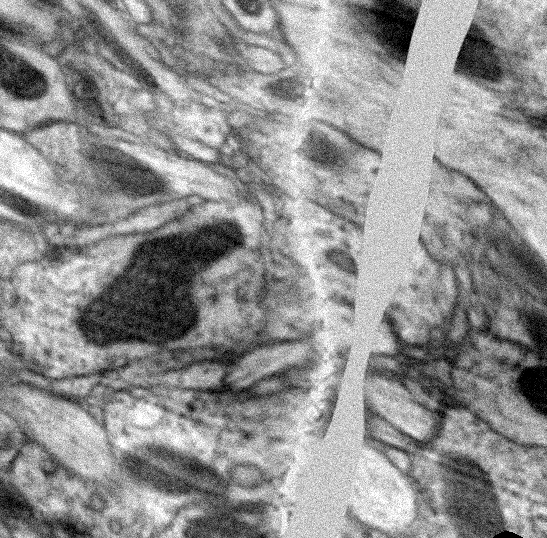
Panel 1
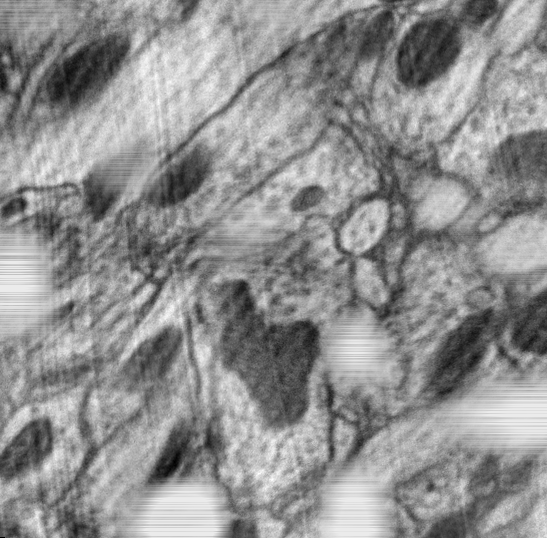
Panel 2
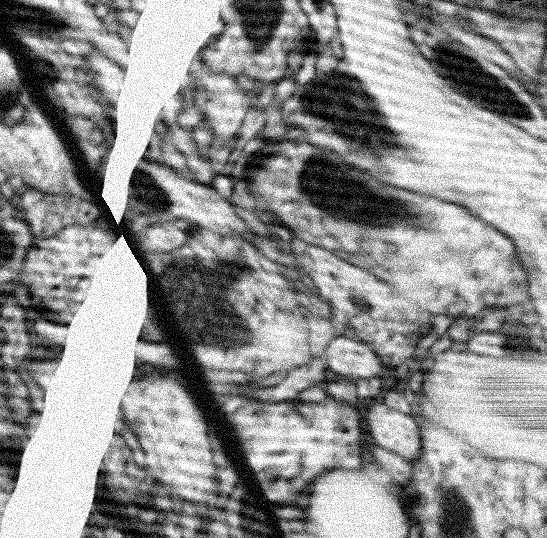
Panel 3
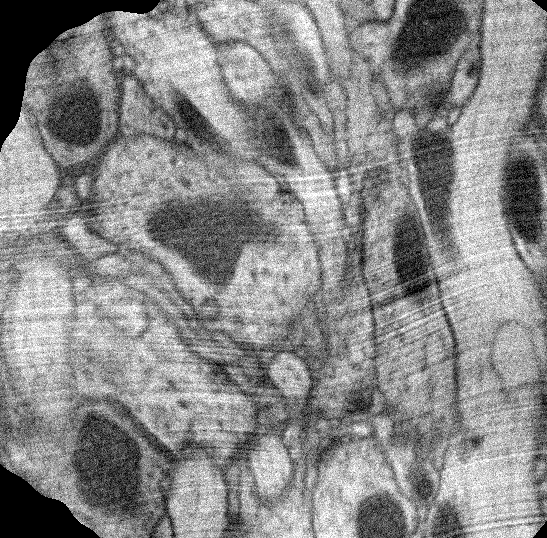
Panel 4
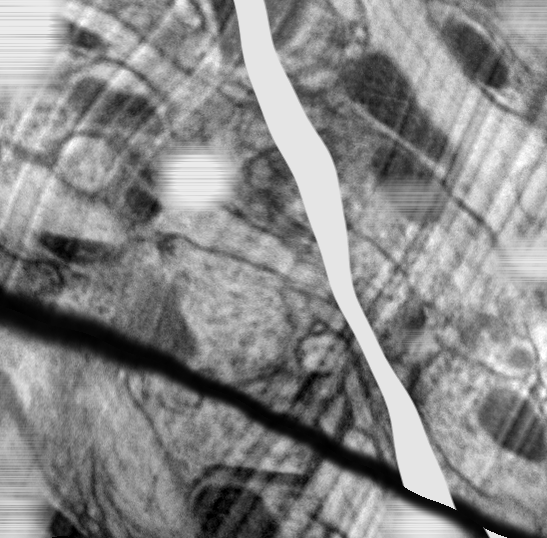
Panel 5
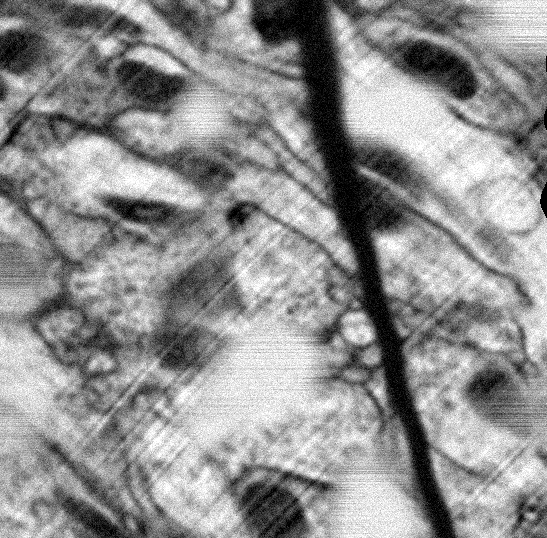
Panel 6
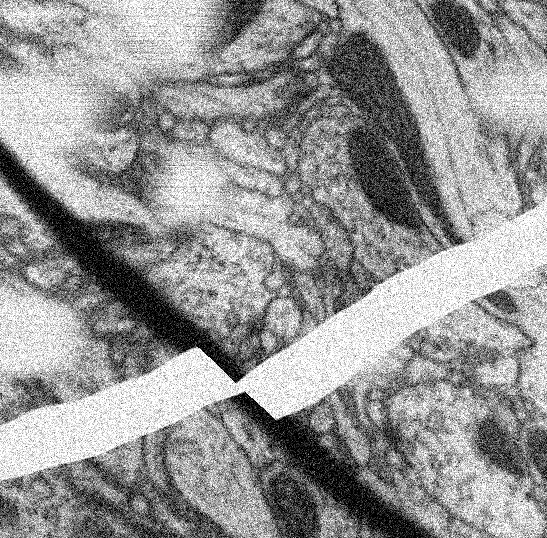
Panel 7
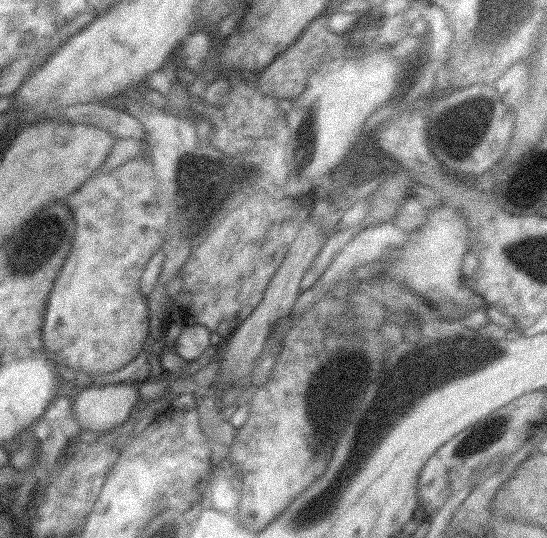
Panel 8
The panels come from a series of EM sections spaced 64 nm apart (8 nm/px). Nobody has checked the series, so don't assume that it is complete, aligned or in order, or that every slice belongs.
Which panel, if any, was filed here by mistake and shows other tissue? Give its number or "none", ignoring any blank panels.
none

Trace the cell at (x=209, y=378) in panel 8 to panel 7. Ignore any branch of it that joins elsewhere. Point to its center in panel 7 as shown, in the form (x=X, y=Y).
(x=315, y=301)

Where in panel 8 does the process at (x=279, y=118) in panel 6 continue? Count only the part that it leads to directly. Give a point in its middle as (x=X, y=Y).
(x=367, y=250)

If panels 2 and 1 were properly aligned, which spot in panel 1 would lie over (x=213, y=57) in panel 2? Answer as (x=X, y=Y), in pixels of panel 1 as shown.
(x=486, y=144)

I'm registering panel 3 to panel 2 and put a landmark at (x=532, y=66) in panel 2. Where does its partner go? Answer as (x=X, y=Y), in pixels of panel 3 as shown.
(x=531, y=499)

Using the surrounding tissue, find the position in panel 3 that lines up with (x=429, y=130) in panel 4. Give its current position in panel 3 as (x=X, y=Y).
(x=321, y=77)

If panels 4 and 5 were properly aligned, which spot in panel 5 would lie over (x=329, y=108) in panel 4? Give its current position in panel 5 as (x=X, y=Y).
(x=176, y=133)

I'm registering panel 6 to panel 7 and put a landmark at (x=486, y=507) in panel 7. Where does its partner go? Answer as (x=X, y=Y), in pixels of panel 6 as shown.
(x=496, y=463)

